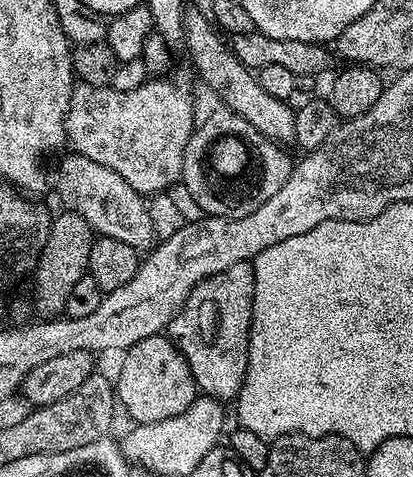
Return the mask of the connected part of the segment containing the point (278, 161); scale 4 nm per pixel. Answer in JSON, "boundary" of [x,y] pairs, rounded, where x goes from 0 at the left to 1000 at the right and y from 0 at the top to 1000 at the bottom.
{"boundary":[[[484,187],[465,199],[465,277],[460,291],[450,296],[446,314],[446,344],[436,356],[441,386],[455,398],[455,409],[487,434],[494,451],[535,451],[550,459],[574,459],[596,455],[625,438],[625,430],[644,430],[683,388],[702,371],[712,348],[712,333],[695,325],[690,310],[680,302],[659,298],[605,254],[576,245],[528,203],[528,195],[501,187]]]}

